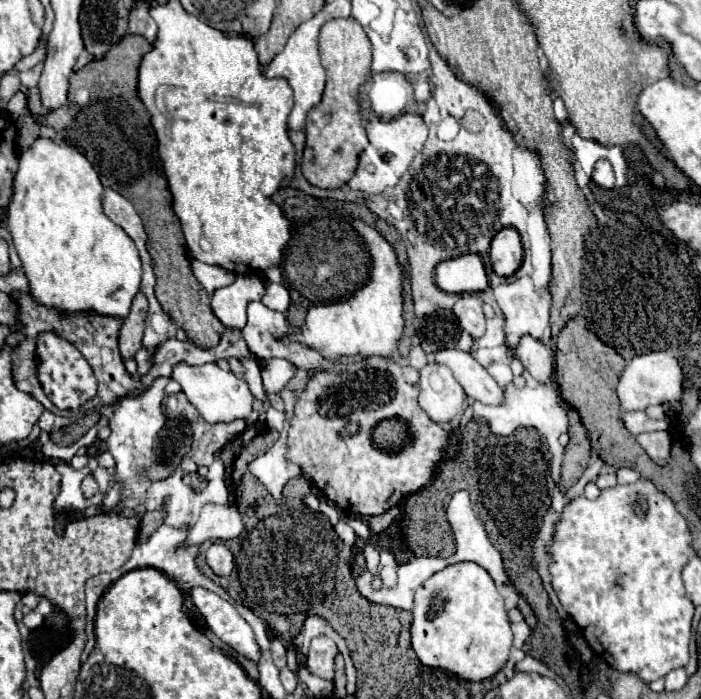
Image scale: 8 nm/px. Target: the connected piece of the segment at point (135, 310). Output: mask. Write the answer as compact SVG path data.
M138 293L132 301L130 315L122 321L122 329L120 329L120 337L118 337L120 355L124 359L134 357L136 351L142 347L144 319L146 319L146 295Z

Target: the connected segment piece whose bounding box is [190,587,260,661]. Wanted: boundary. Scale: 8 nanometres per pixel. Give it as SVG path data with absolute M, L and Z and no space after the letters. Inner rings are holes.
M192 587L190 597L194 607L202 613L208 627L230 647L234 647L244 657L258 661L260 659L260 647L256 645L254 633L250 625L238 615L238 611L226 603L220 595L204 589L204 587Z

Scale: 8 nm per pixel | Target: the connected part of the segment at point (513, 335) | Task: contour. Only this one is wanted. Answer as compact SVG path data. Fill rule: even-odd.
M522 277L522 279L510 281L510 283L498 285L494 289L494 297L496 297L496 303L500 305L500 309L504 313L504 333L506 333L508 349L516 349L522 335L530 335L534 339L542 339L542 333L548 327L548 319L550 319L552 295L550 295L548 287L536 291L534 285L532 285L532 279L530 277Z

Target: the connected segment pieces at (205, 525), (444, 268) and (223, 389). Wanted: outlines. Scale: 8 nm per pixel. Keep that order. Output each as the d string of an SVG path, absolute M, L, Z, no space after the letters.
M208 503L200 511L198 523L190 529L192 543L200 545L206 539L234 539L244 531L242 519L238 515L238 509L234 505L214 505Z
M476 253L442 261L436 267L436 283L446 293L476 293L488 287L482 259Z
M206 363L200 367L190 367L190 365L176 365L172 379L176 379L182 385L184 395L188 401L200 411L200 415L208 423L230 423L236 419L248 419L252 413L252 403L254 397L248 389L248 383L238 379L234 373L220 369L216 363Z

